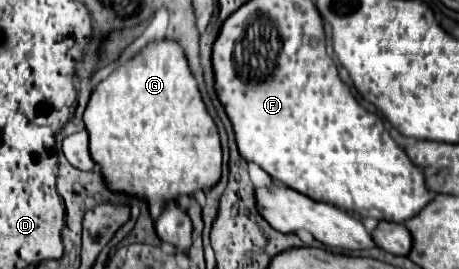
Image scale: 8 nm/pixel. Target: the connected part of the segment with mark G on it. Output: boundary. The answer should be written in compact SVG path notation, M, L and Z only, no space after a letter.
M173 40L145 46L101 80L91 94L83 120L89 132L91 158L99 164L101 176L111 192L123 192L145 202L157 200L165 206L177 202L183 194L195 196L197 190L213 188L221 180L221 144L217 126L201 100L181 46Z

